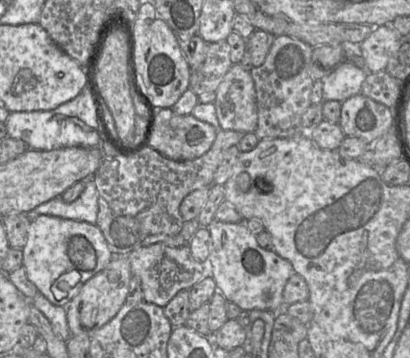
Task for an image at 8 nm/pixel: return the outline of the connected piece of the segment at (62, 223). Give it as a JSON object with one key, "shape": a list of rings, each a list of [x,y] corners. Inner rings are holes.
{"shape":[[[40,215],[31,220],[22,252],[22,264],[28,279],[52,304],[64,307],[68,306],[83,284],[102,271],[113,258],[113,253],[96,224],[49,215]],[[61,281],[72,287],[69,293],[59,289]]]}

